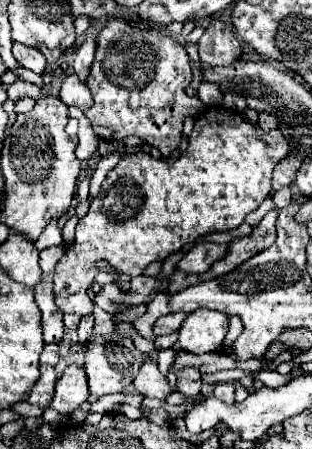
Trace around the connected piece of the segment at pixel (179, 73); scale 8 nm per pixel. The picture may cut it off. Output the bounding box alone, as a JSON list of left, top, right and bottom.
[84,19,202,157]

